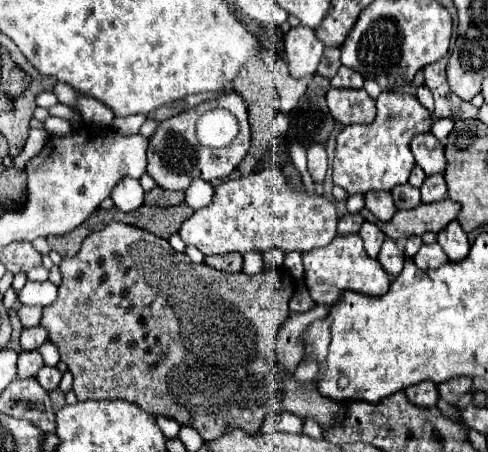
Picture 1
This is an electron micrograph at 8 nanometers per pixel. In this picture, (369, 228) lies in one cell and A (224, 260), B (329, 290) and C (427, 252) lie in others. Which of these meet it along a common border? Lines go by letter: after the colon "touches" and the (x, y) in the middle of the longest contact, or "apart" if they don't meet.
A: apart
B: touches (364, 247)
C: apart

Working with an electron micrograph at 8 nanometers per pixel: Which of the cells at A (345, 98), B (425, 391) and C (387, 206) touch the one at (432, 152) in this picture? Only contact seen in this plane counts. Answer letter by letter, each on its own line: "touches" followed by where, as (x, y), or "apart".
A: apart
B: apart
C: apart

